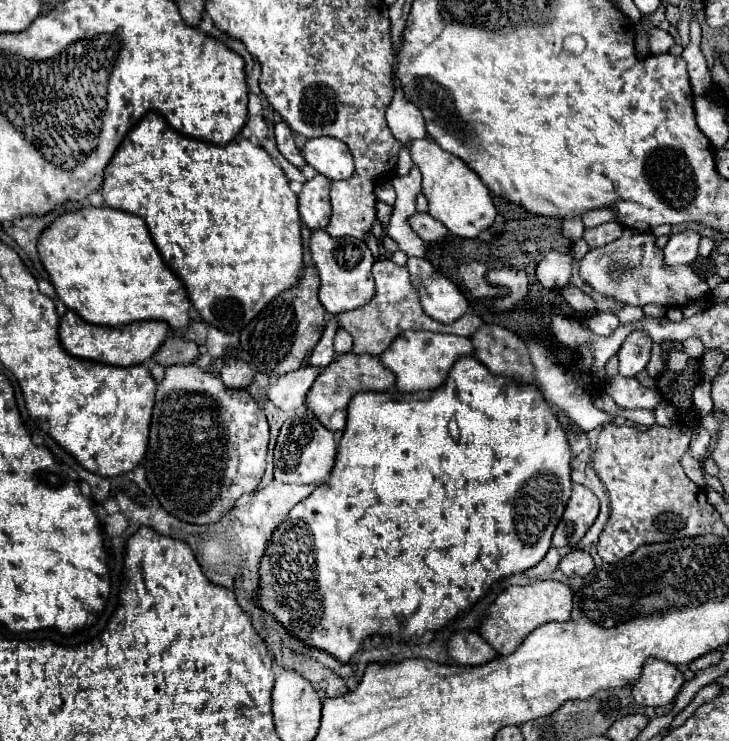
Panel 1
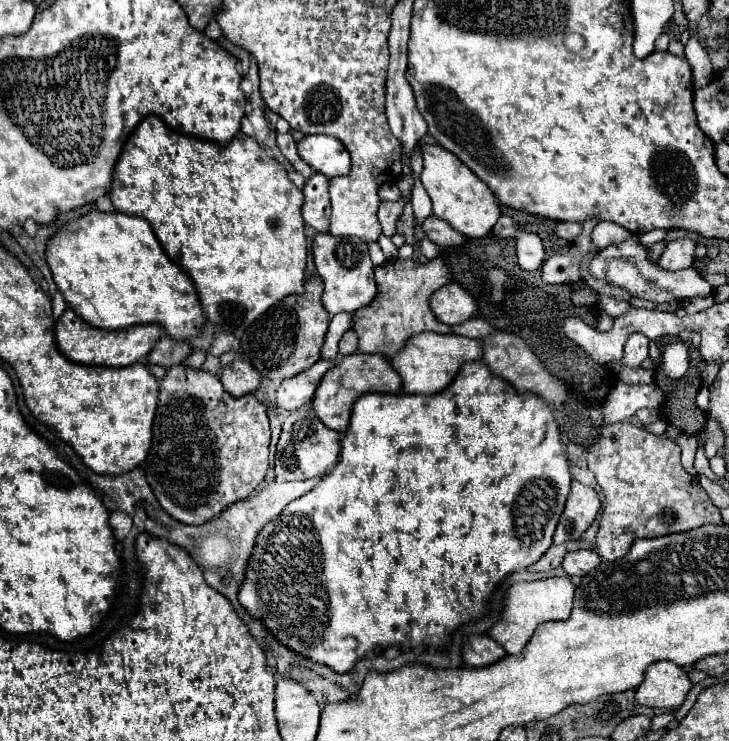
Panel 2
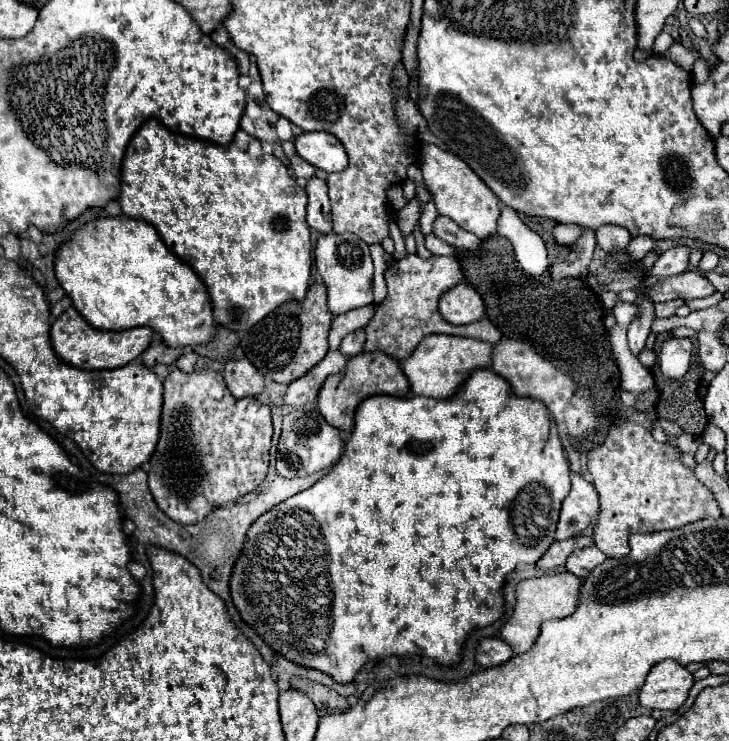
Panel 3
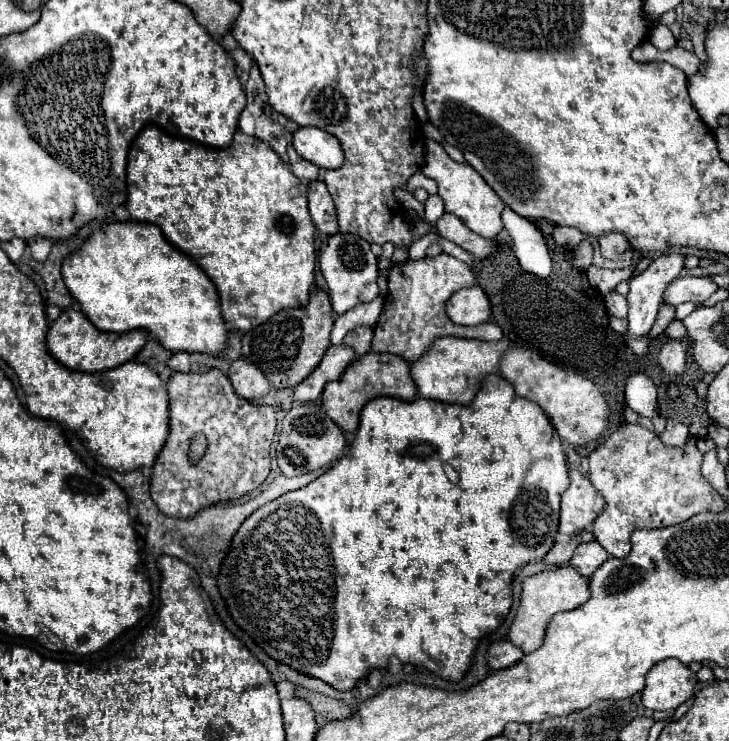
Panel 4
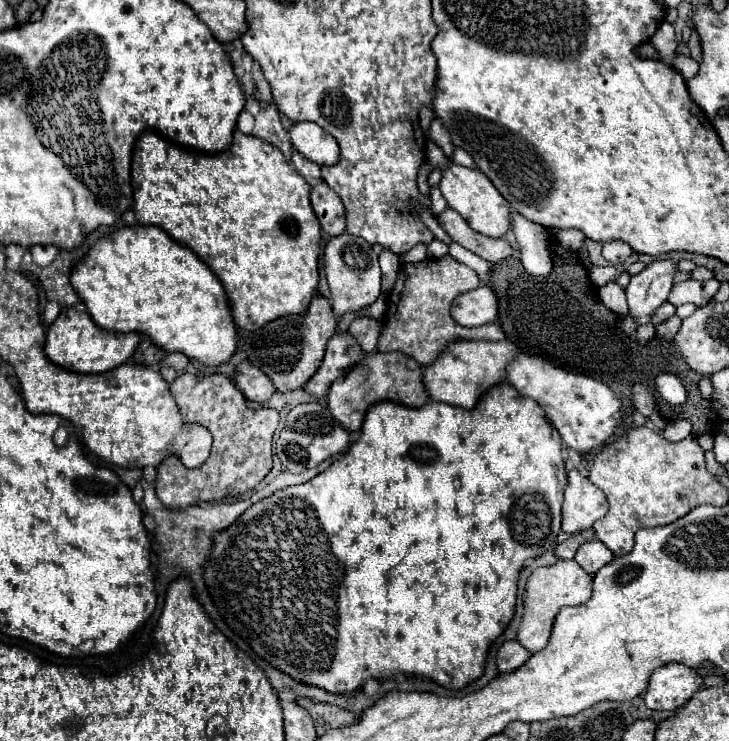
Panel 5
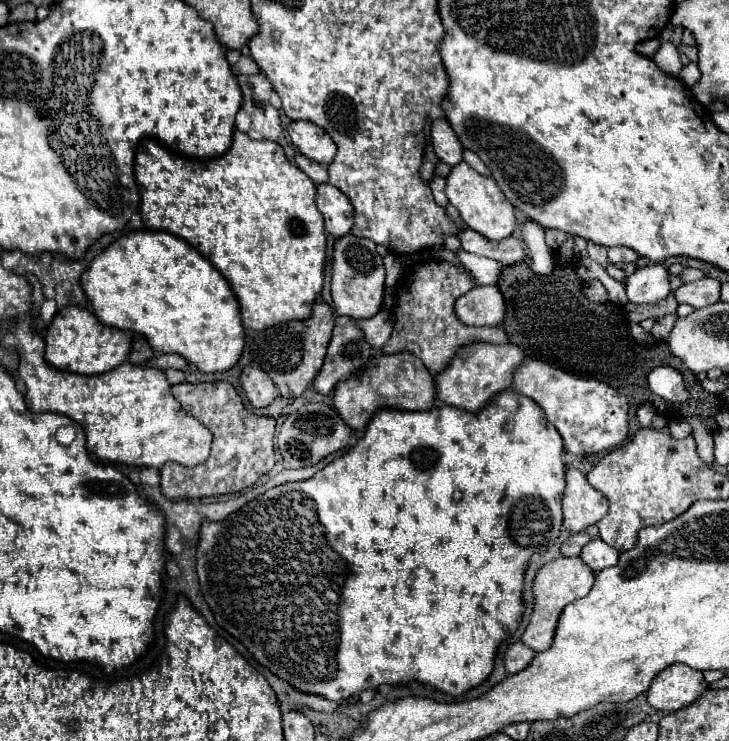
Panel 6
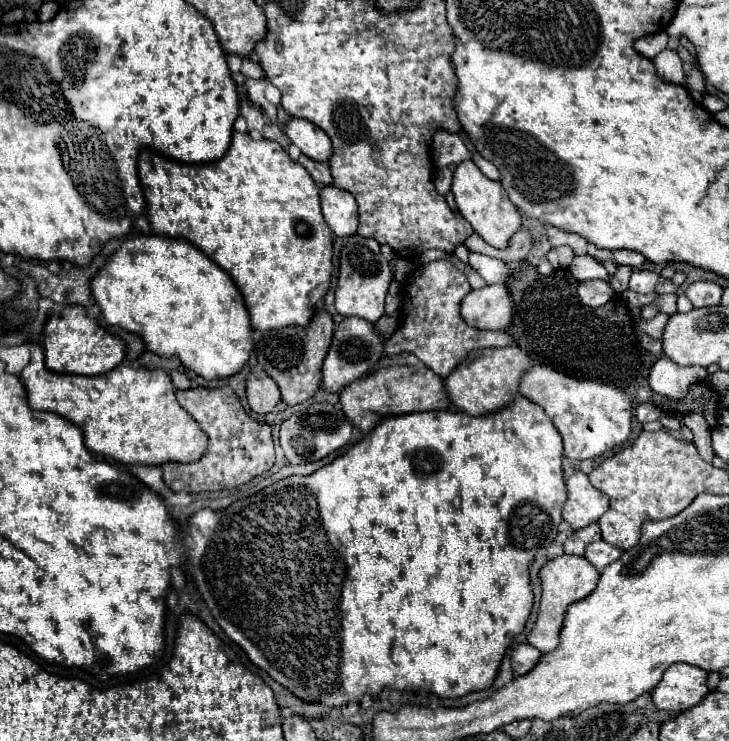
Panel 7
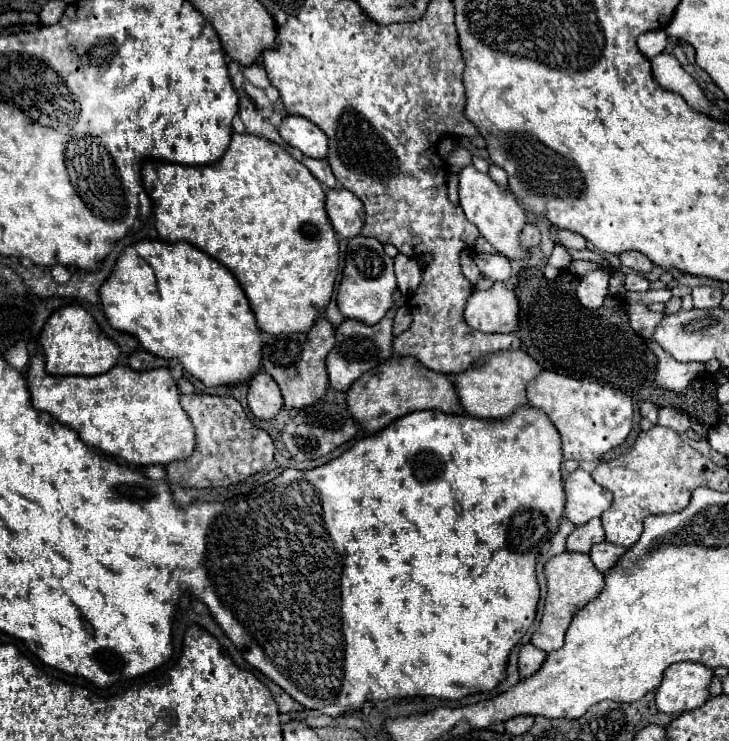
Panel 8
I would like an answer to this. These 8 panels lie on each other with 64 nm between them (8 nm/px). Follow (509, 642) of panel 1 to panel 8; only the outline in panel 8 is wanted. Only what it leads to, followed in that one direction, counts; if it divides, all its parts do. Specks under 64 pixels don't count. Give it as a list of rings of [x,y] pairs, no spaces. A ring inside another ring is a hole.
[[[562,552],[554,556],[546,568],[546,578],[548,578],[548,598],[546,598],[546,608],[542,622],[538,630],[532,636],[532,644],[544,652],[552,652],[562,648],[564,644],[564,634],[572,622],[572,616],[584,608],[588,602],[592,602],[602,590],[604,590],[604,574],[596,570],[592,558],[582,552]]]

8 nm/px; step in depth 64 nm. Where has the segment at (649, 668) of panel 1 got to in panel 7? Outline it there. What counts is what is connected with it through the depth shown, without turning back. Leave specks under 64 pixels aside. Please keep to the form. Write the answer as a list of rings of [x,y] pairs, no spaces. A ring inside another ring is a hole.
[[[672,664],[662,682],[652,690],[652,700],[658,710],[684,712],[704,700],[708,694],[708,672],[690,664]]]

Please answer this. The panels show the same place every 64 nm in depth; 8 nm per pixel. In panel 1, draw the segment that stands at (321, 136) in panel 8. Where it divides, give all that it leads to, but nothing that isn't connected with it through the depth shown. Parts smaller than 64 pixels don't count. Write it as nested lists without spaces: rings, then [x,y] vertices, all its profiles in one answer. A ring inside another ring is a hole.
[[[310,138],[300,152],[306,164],[330,180],[344,180],[354,174],[350,150],[336,138]]]

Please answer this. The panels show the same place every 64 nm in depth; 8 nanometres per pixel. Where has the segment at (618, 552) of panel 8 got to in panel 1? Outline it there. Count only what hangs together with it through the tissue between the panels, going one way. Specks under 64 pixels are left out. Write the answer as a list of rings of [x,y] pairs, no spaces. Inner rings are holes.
[[[574,550],[570,554],[566,554],[562,560],[560,560],[560,566],[558,566],[568,578],[572,576],[580,576],[584,578],[592,568],[594,568],[594,560],[588,552],[584,550]]]

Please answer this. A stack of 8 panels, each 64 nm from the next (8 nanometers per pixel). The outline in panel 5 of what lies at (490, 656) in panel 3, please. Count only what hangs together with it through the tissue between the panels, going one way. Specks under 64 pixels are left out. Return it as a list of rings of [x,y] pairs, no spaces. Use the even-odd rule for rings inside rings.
[[[516,640],[514,642],[504,642],[498,656],[496,656],[496,662],[498,662],[498,670],[500,672],[514,672],[518,670],[532,654],[520,646]]]

